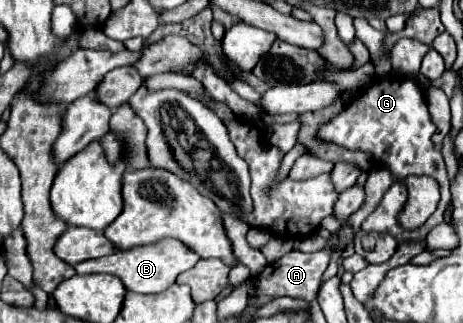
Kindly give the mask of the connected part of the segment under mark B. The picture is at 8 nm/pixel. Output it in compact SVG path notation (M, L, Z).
M163 238L159 242L153 242L149 246L137 246L131 250L117 250L111 256L95 258L95 260L85 260L75 266L77 274L93 274L93 272L103 272L103 274L115 274L123 280L127 290L139 292L139 294L155 294L167 290L181 272L193 268L197 264L197 254L191 252L183 242L175 238Z

